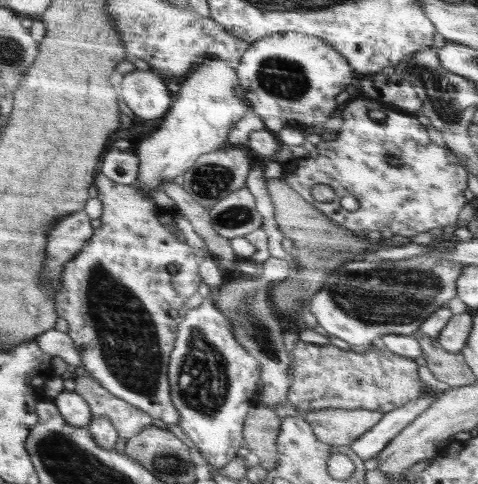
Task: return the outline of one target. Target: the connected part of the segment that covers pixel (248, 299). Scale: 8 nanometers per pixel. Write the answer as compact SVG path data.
M268 258L261 265L262 273L250 276L240 275L226 284L221 284L217 289L212 289L210 298L214 302L214 307L224 315L224 319L234 325L232 334L236 342L258 361L261 367L259 379L262 382L264 406L275 408L287 399L287 392L290 386L290 375L288 366L292 364L288 352L283 342L285 328L280 324L280 318L272 310L270 304L270 283L280 283L286 281L290 275L290 269L286 260L282 258Z

